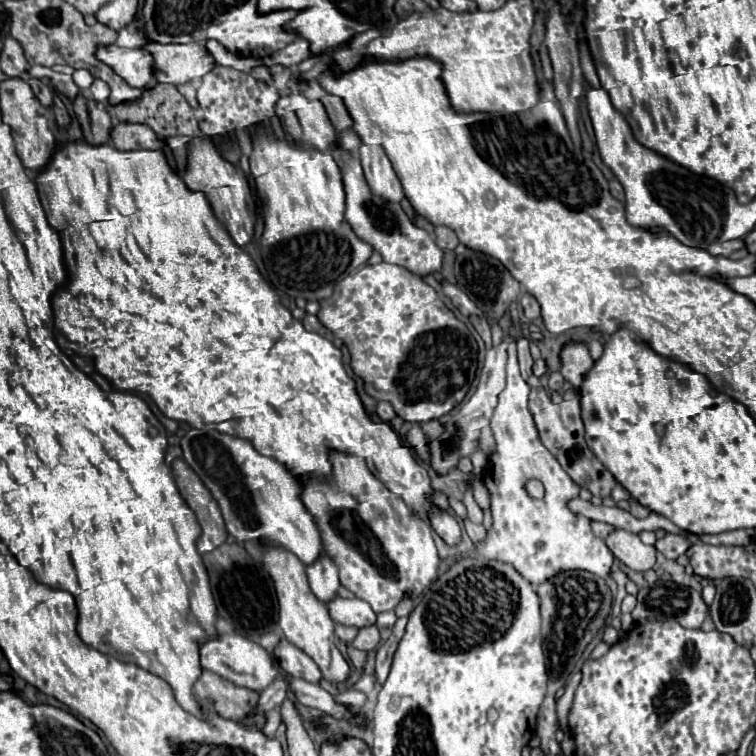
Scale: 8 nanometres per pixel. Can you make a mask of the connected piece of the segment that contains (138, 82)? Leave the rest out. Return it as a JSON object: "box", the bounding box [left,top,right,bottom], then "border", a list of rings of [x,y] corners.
{"box":[96,45,154,89],"border":[[[100,45],[96,59],[112,67],[128,85],[144,89],[154,81],[154,61],[146,49],[122,49],[116,45]]]}

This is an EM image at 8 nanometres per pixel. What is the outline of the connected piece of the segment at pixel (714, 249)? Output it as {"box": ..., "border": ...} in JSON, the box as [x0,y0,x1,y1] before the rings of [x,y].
{"box":[708,239,746,257],"border":[[[734,239],[734,241],[726,241],[726,243],[714,243],[714,245],[708,247],[708,251],[710,251],[712,255],[730,257],[734,251],[738,251],[738,249],[742,249],[742,247],[746,247],[744,239]]]}

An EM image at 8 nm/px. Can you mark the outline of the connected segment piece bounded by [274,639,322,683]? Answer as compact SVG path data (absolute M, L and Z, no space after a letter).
M282 639L278 643L278 647L274 651L274 659L278 661L278 667L292 677L300 677L300 679L310 681L310 683L318 683L322 679L318 665L304 651L294 647L286 639Z

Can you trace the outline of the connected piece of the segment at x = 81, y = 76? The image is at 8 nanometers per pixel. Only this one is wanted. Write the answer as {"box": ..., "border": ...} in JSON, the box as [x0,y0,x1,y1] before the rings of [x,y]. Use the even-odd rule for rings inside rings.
{"box":[72,69,94,91],"border":[[[78,69],[78,71],[74,71],[72,79],[74,79],[74,83],[78,85],[80,91],[86,91],[86,89],[92,85],[92,81],[94,81],[94,77],[92,77],[86,69]]]}

